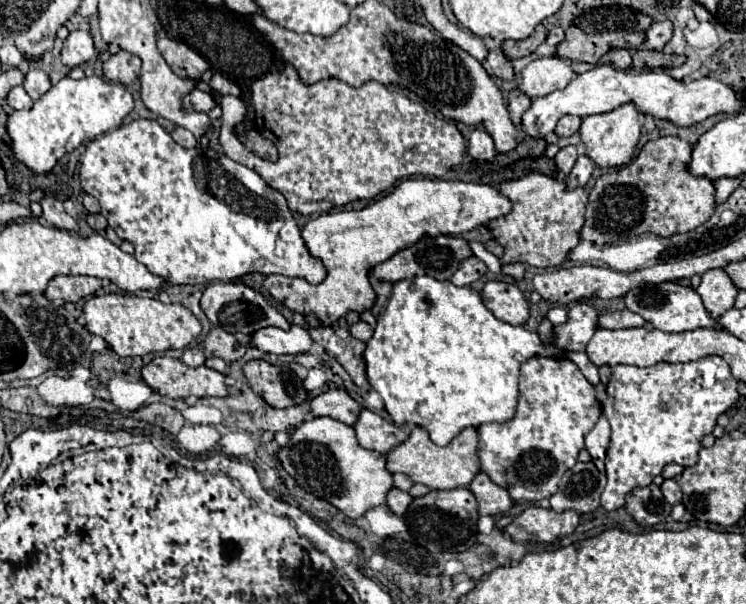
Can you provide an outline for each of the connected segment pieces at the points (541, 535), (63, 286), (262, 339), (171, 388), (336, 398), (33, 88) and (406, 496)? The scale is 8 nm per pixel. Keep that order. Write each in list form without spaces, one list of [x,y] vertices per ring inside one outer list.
[[[528,507],[524,513],[514,517],[514,521],[504,529],[514,541],[526,543],[550,543],[578,527],[578,513],[576,511],[554,511],[544,507]]]
[[[58,275],[56,279],[52,279],[48,283],[46,289],[46,297],[50,301],[54,299],[62,299],[62,301],[80,301],[84,297],[94,295],[98,289],[102,287],[102,279],[96,277],[66,277],[66,275]]]
[[[292,325],[288,331],[278,327],[266,327],[252,335],[252,345],[270,355],[302,355],[312,347],[308,331],[298,325]]]
[[[156,357],[142,369],[144,381],[172,399],[200,399],[200,397],[228,397],[226,375],[208,367],[188,367],[174,357]]]
[[[330,389],[312,401],[312,415],[328,415],[346,425],[356,425],[362,407],[344,389]]]
[[[30,69],[26,73],[24,89],[28,91],[28,95],[32,99],[40,99],[50,87],[52,87],[52,83],[50,83],[50,75],[46,71],[42,71],[42,69]]]
[[[390,489],[386,503],[388,503],[388,507],[390,507],[392,513],[396,513],[396,515],[404,515],[404,513],[408,511],[412,499],[414,499],[414,497],[412,497],[410,493],[402,491],[402,489]]]

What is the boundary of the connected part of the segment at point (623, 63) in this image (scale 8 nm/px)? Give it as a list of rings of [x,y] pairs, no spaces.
[[[612,49],[608,53],[610,57],[610,63],[614,67],[620,67],[620,69],[630,69],[632,67],[632,51],[630,49]]]

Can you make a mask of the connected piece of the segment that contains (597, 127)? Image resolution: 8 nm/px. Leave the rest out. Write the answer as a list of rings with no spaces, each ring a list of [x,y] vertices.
[[[624,103],[614,111],[590,115],[582,119],[580,137],[586,143],[586,155],[600,167],[622,167],[634,157],[634,149],[640,139],[638,109],[634,103]]]

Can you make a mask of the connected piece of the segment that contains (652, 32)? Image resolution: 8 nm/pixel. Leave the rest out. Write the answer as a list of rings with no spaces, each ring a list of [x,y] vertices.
[[[660,21],[660,23],[654,23],[650,29],[648,29],[648,39],[646,39],[646,47],[650,49],[656,49],[656,51],[662,51],[664,45],[672,39],[674,35],[674,25],[672,21]]]

